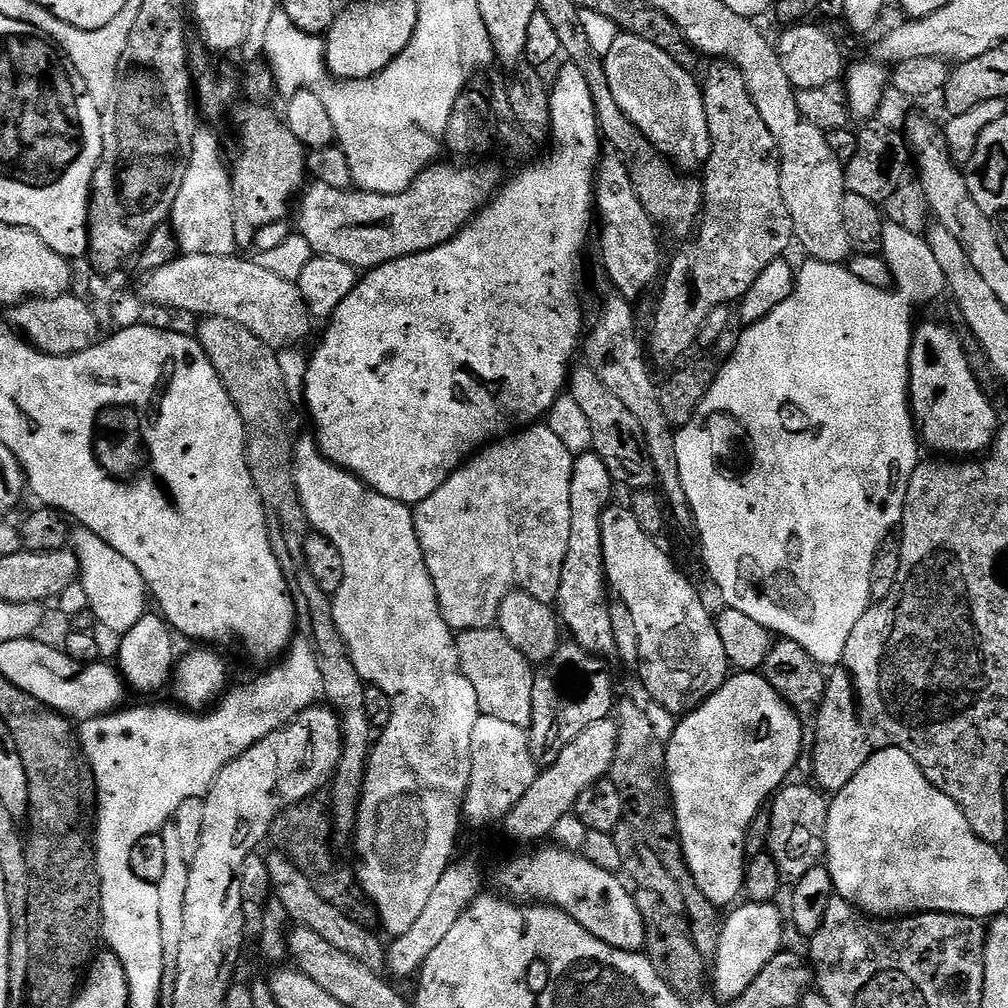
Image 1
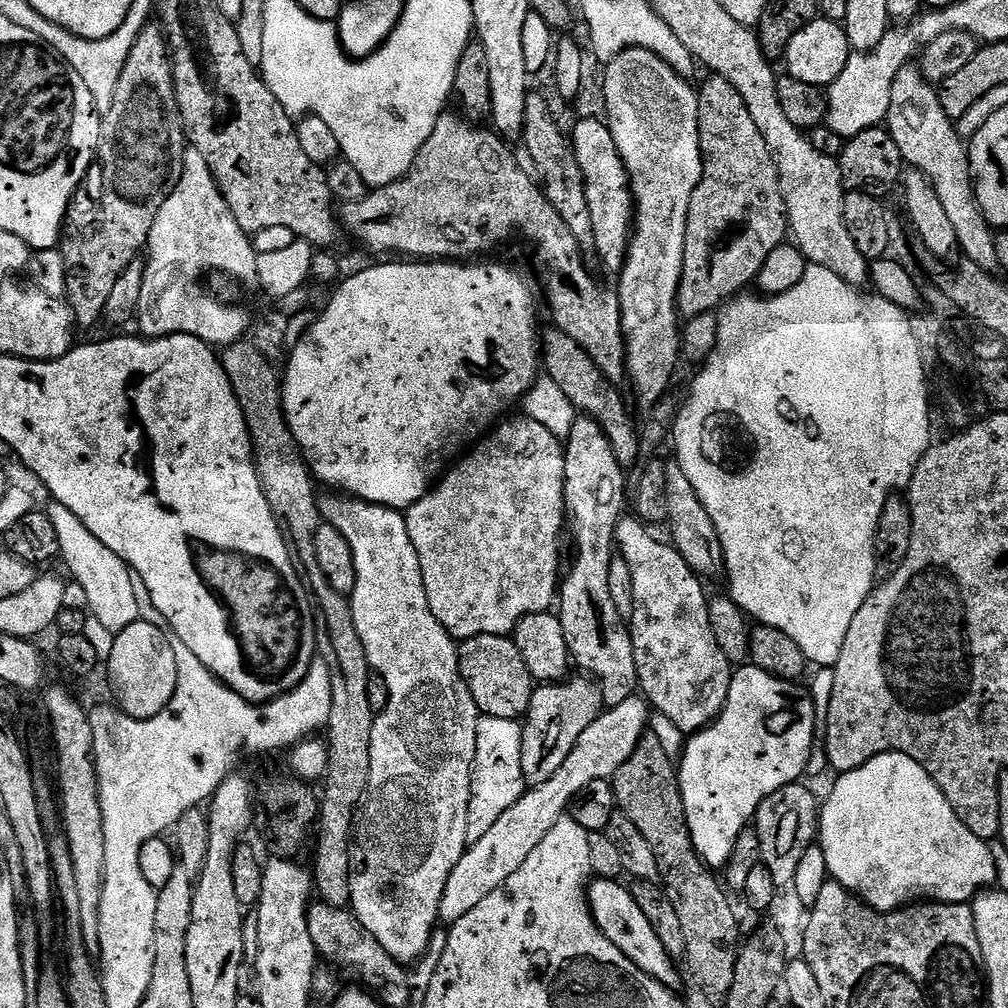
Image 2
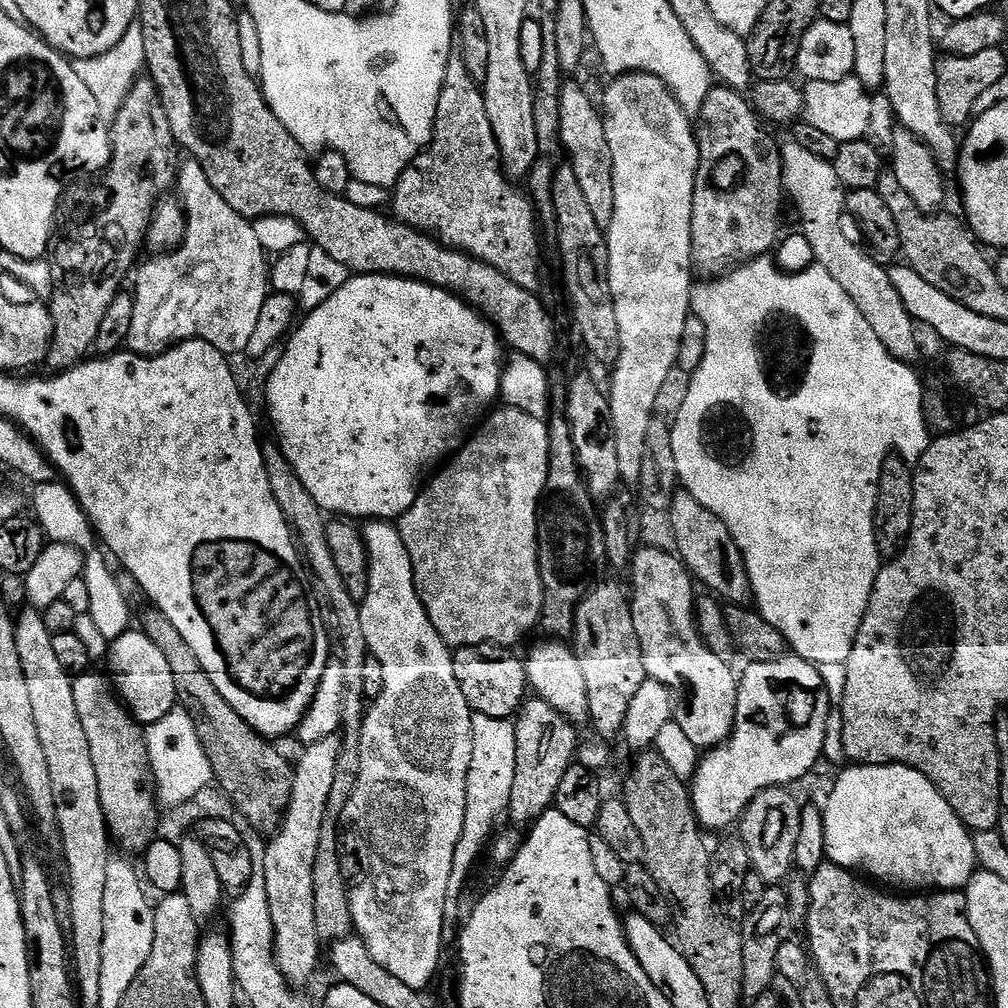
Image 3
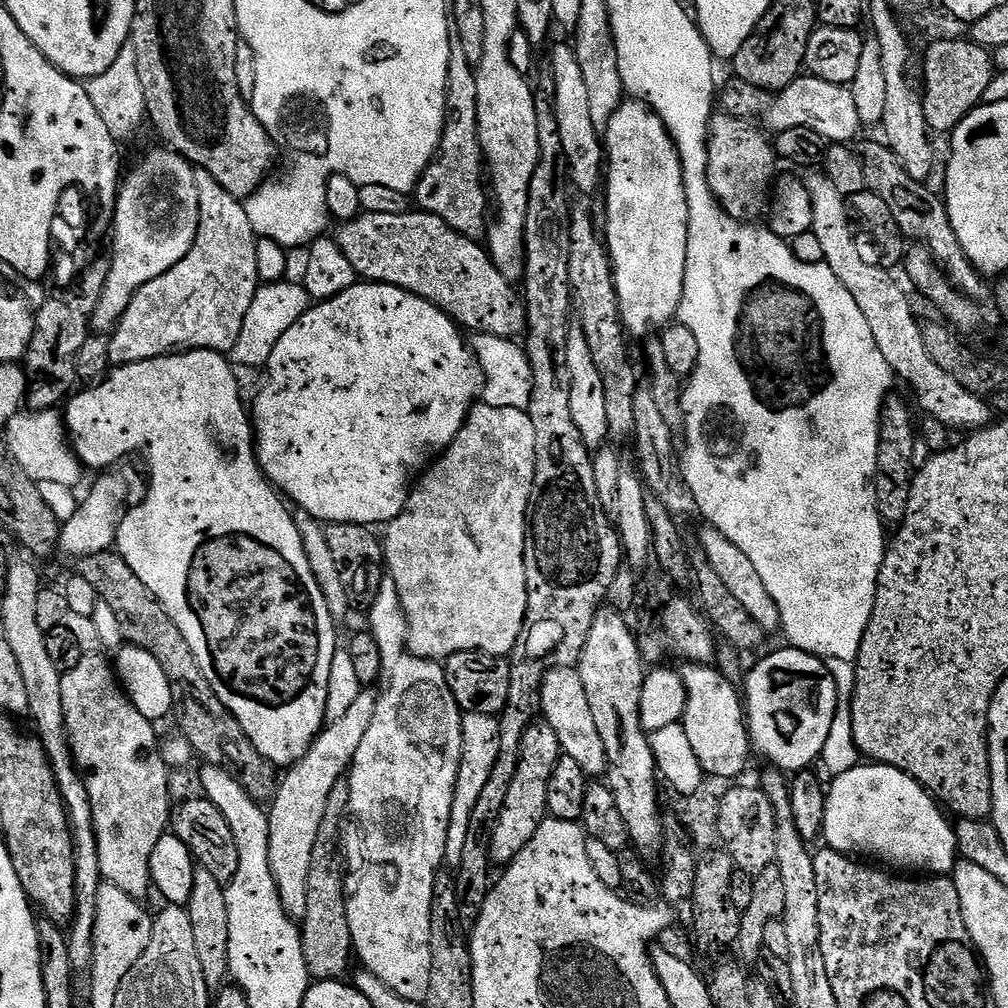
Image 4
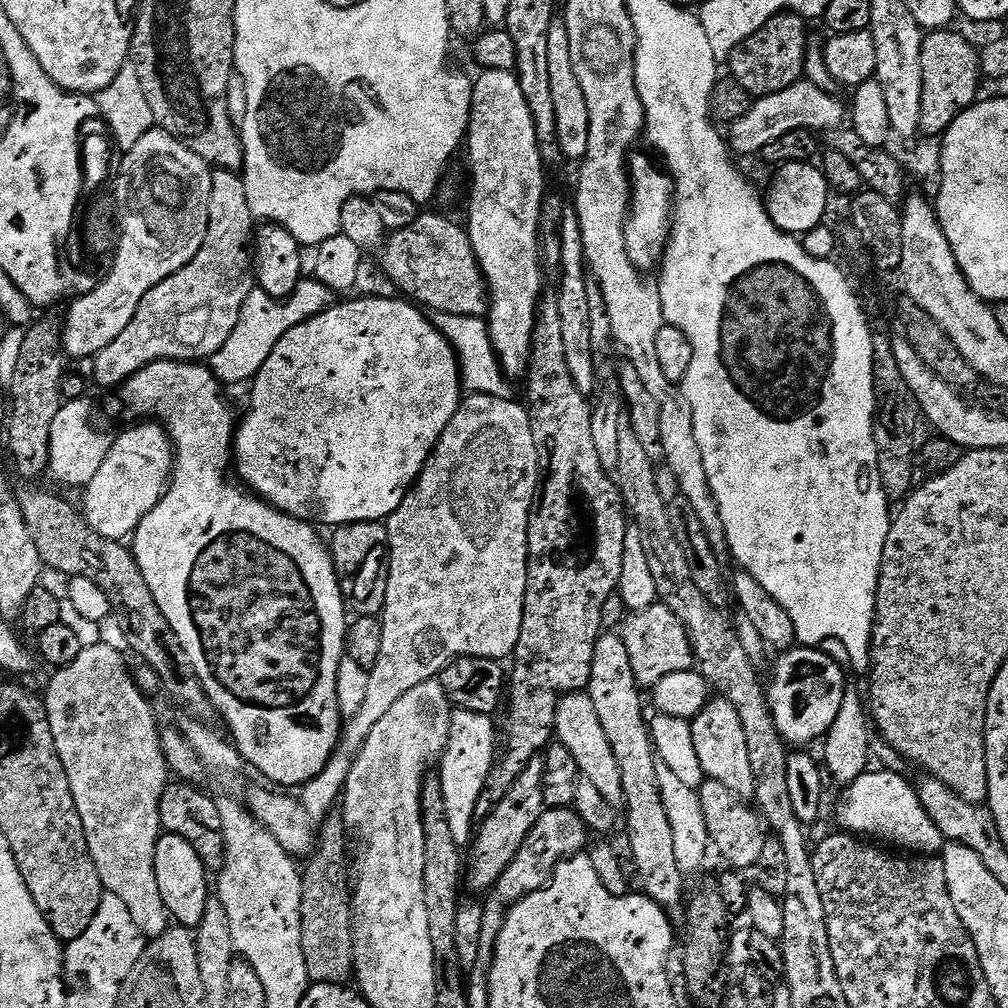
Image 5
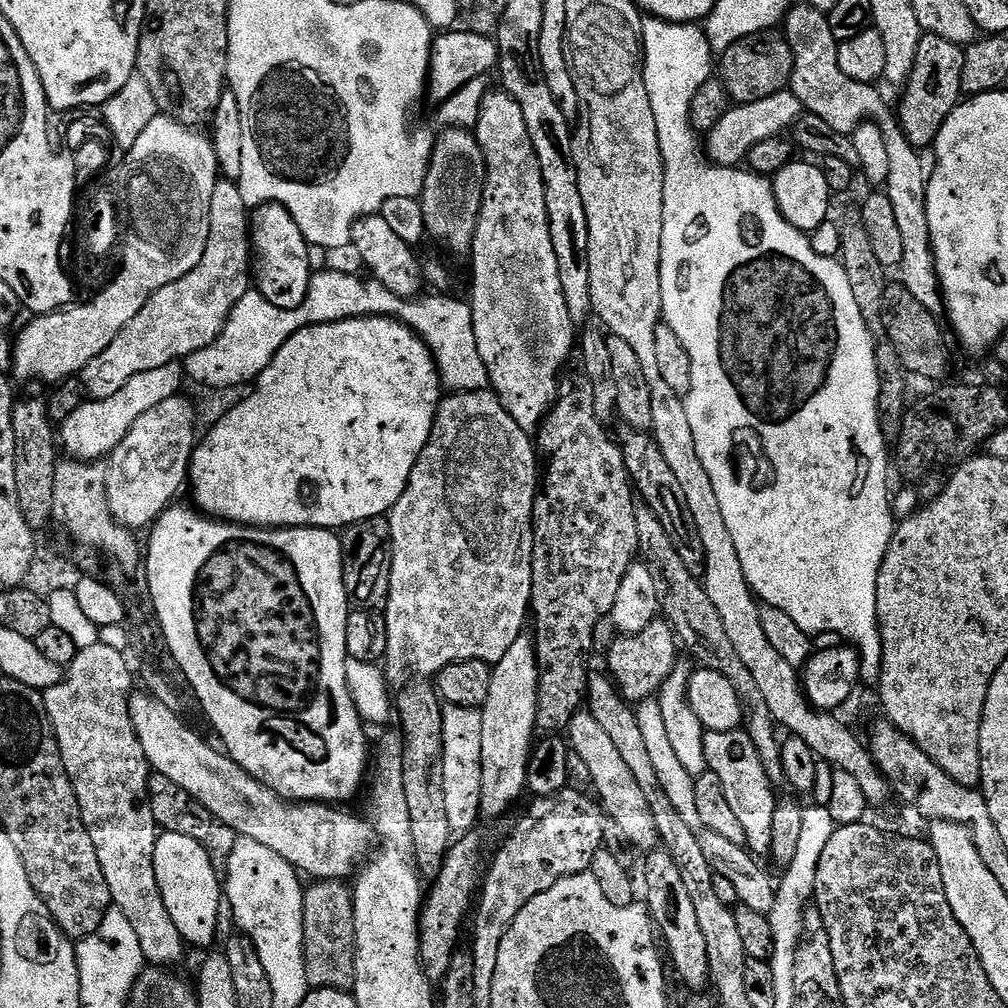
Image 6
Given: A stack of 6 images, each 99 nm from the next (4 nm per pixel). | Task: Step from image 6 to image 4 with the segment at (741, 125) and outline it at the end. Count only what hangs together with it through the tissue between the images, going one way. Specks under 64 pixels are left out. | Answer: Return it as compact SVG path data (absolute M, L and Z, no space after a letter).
M802 74L793 84L783 88L769 103L768 111L764 113L762 120L763 123L768 123L769 133L805 128L814 130L814 134L822 134L824 140L834 144L848 144L852 139L855 141L856 131L861 131L862 128L858 110L854 107L851 87L822 82L822 78L811 74Z

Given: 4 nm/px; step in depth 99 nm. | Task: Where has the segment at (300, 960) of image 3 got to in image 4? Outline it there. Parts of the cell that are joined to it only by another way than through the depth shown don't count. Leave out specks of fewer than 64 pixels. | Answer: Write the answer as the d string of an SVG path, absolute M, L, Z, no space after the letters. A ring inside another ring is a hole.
M361 690L358 699L350 706L343 718L331 721L316 737L308 753L297 764L291 765L283 773L276 789L276 795L267 809L270 826L270 868L282 906L293 920L303 921L306 914L306 878L310 878L310 854L314 854L314 842L318 842L318 830L326 814L326 802L330 790L347 777L354 754L362 746L362 734L370 726L376 709L377 693ZM272 807L272 808L271 808Z

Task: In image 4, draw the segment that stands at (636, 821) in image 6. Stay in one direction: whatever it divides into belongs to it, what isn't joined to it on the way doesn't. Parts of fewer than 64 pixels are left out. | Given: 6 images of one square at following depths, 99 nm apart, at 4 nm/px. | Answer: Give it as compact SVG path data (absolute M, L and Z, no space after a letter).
M551 668L544 675L544 680L540 683L540 711L543 723L549 724L554 734L558 734L563 755L574 758L574 762L578 762L578 766L582 766L582 770L590 778L600 778L607 773L606 745L598 734L598 725L594 723L594 713L590 711L590 701L586 698L586 689L582 687L582 678L576 668Z

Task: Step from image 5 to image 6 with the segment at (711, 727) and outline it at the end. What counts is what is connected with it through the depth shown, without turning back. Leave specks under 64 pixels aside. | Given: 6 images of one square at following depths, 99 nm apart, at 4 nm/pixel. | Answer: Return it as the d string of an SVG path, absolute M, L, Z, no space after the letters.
M744 730L724 733L705 731L704 749L708 771L718 774L718 779L722 781L722 790L726 793L726 802L730 802L738 822L742 822L742 830L746 830L748 851L757 858L767 857L772 846L778 795L776 796L777 789L768 776L754 742L750 742L747 731Z

